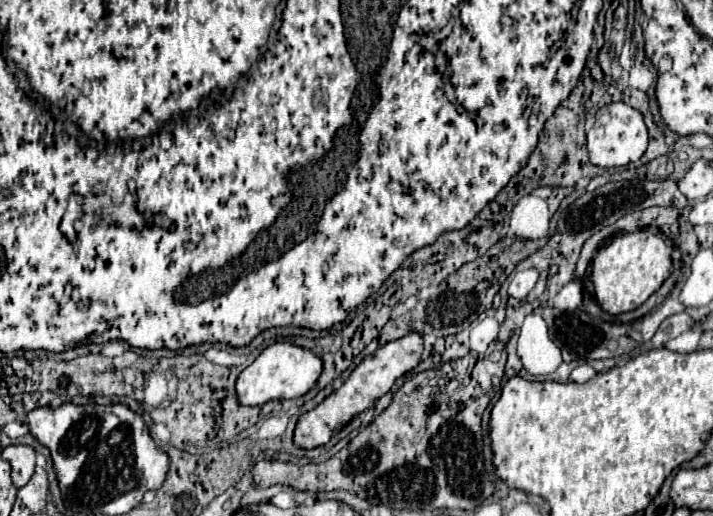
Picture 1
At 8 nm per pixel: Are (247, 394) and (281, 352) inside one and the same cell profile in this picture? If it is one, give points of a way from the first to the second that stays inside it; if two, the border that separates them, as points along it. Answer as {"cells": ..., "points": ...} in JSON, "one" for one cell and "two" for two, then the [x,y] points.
{"cells":"one","points":[[264,373]]}

